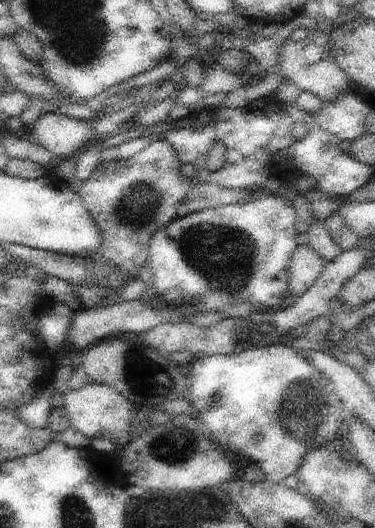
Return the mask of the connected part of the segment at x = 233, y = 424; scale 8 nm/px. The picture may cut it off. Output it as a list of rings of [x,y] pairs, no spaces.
[[[288,340],[279,342],[272,341],[267,346],[254,343],[250,346],[249,350],[242,351],[242,353],[234,352],[232,354],[215,354],[212,356],[198,357],[187,369],[192,380],[188,397],[190,401],[192,401],[193,410],[197,413],[197,417],[202,420],[202,423],[212,432],[212,435],[218,439],[218,443],[220,443],[222,447],[226,447],[226,449],[230,449],[230,451],[234,451],[234,453],[240,453],[240,455],[252,459],[252,461],[256,463],[256,466],[259,466],[259,469],[262,470],[262,473],[265,474],[266,479],[271,482],[283,483],[290,476],[297,475],[298,469],[300,469],[300,465],[302,465],[302,459],[304,459],[304,455],[306,455],[308,449],[318,449],[318,447],[322,447],[323,443],[326,445],[326,443],[330,443],[330,441],[334,441],[334,439],[340,439],[345,436],[345,431],[340,429],[340,427],[342,423],[346,423],[347,415],[342,411],[342,401],[340,401],[340,397],[336,395],[332,381],[326,379],[326,377],[314,367],[314,363],[310,363],[308,357],[304,357],[302,351],[293,349]]]

